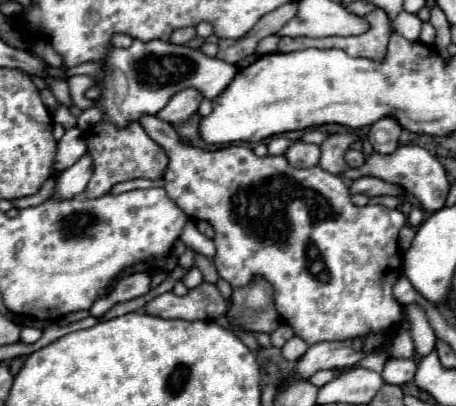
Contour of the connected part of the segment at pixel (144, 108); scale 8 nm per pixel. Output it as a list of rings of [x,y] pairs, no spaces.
[[[136,39],[128,49],[112,49],[104,65],[106,67],[100,77],[102,99],[94,103],[92,109],[82,111],[82,115],[78,117],[78,127],[82,131],[88,131],[102,119],[110,119],[114,125],[124,127],[128,121],[140,119],[140,115],[156,115],[174,93],[186,87],[198,89],[206,99],[214,99],[228,87],[238,71],[236,65],[206,57],[198,49],[174,45],[168,41],[144,43],[140,39]]]

